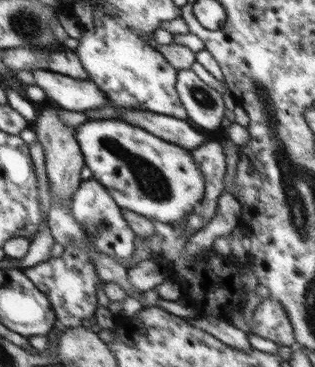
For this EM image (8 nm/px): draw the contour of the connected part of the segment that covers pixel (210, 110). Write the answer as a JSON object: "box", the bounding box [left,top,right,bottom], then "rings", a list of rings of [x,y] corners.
{"box":[176,70,226,132],"rings":[[[193,70],[178,72],[176,92],[189,122],[208,132],[221,126],[226,108],[222,94],[202,82]]]}

